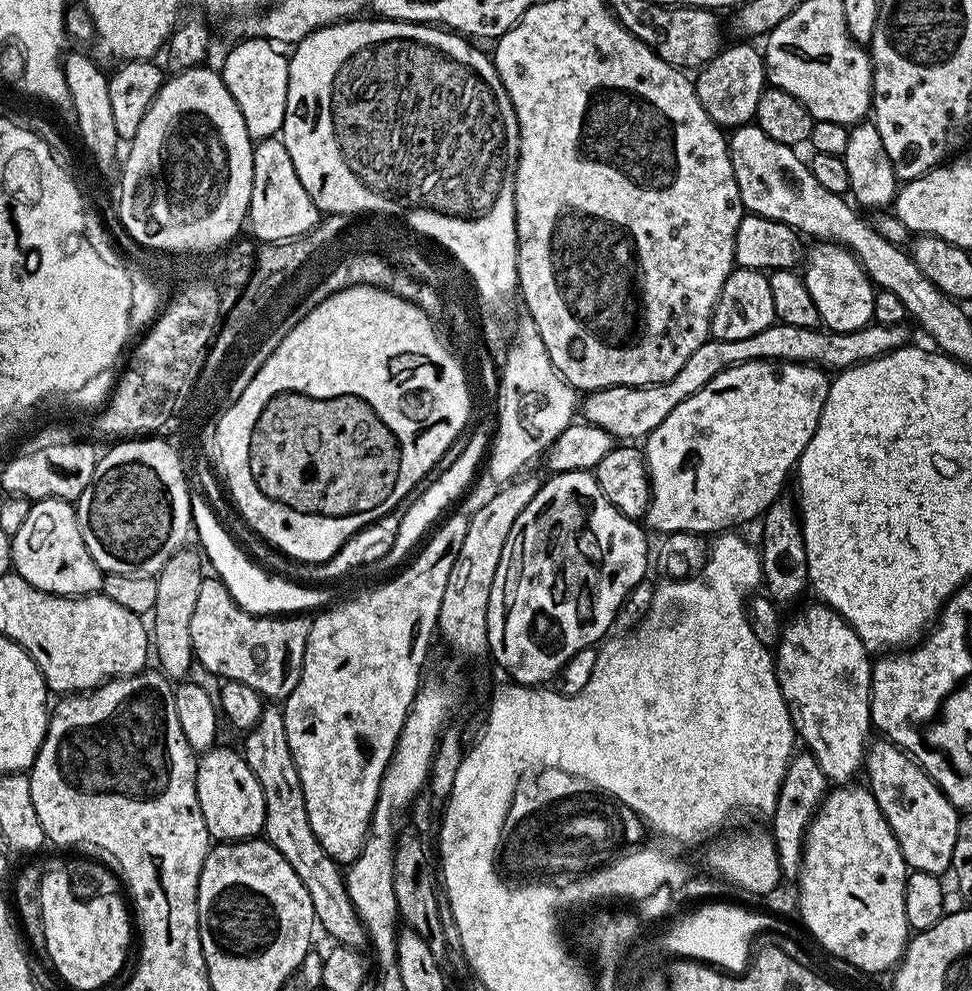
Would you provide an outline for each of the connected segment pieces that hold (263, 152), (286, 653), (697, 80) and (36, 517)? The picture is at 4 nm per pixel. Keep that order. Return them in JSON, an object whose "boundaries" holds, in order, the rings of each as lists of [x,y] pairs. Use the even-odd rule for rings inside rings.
{"boundaries":[[[[283,139],[255,141],[252,149],[254,162],[254,182],[250,194],[247,227],[260,242],[292,240],[311,232],[322,219],[310,194],[306,194],[306,186],[298,178],[298,170],[294,170],[294,162],[290,162],[290,154],[286,150]]],[[[219,578],[211,579],[202,580],[194,614],[190,617],[190,642],[195,663],[206,666],[206,670],[221,681],[244,682],[269,701],[283,701],[292,693],[300,677],[309,621],[300,614],[255,616],[244,608],[236,608],[236,599],[224,583]],[[244,668],[252,672],[252,676],[245,675]]],[[[740,42],[733,48],[725,47],[711,62],[695,73],[694,83],[698,102],[710,114],[715,124],[732,130],[742,124],[747,124],[755,117],[758,98],[766,87],[764,57],[759,47],[751,48],[751,43]]],[[[35,501],[11,538],[12,568],[30,586],[59,596],[91,596],[103,589],[105,573],[90,558],[90,550],[86,550],[78,530],[76,509],[69,501]]]]}

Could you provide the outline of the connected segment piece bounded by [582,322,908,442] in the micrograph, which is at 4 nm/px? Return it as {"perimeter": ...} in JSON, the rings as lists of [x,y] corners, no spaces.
{"perimeter":[[[903,323],[868,324],[853,332],[829,332],[816,328],[803,328],[802,326],[790,326],[789,324],[771,324],[766,330],[754,334],[750,338],[738,338],[737,340],[707,339],[690,358],[686,358],[686,366],[678,370],[678,374],[672,380],[664,384],[654,384],[643,388],[627,388],[626,386],[614,386],[613,388],[598,388],[587,393],[582,400],[583,419],[590,424],[596,424],[602,430],[606,430],[613,438],[622,439],[624,442],[632,442],[635,436],[647,437],[688,396],[693,396],[710,378],[714,378],[722,370],[732,368],[736,364],[744,364],[747,360],[795,360],[804,364],[814,364],[825,370],[843,370],[853,368],[855,364],[861,364],[866,360],[873,360],[878,356],[885,356],[887,352],[893,352],[896,348],[905,347],[908,332]]]}

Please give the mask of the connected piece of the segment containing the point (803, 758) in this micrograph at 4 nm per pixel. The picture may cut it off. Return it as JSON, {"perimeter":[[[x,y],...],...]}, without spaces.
{"perimeter":[[[797,751],[788,761],[776,804],[770,813],[770,819],[772,819],[770,831],[778,850],[780,874],[785,881],[795,881],[799,877],[800,863],[804,857],[804,835],[807,834],[810,822],[816,816],[816,811],[820,808],[829,788],[830,781],[822,774],[822,766],[812,752]]]}

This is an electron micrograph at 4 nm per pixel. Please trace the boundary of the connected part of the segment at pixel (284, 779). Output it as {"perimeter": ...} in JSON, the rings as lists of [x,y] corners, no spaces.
{"perimeter":[[[276,706],[265,707],[259,722],[253,728],[247,729],[245,736],[248,737],[244,740],[242,755],[250,770],[254,770],[264,795],[263,839],[269,840],[274,850],[278,850],[278,854],[282,854],[282,858],[290,862],[302,886],[306,886],[306,894],[310,894],[310,902],[314,902],[316,924],[324,927],[325,934],[333,936],[336,944],[363,949],[368,944],[368,936],[344,886],[345,873],[341,865],[331,860],[326,850],[322,850],[318,838],[314,838],[314,830],[310,830],[306,798],[302,794],[302,782],[298,778],[294,758],[290,754],[283,711]]]}

